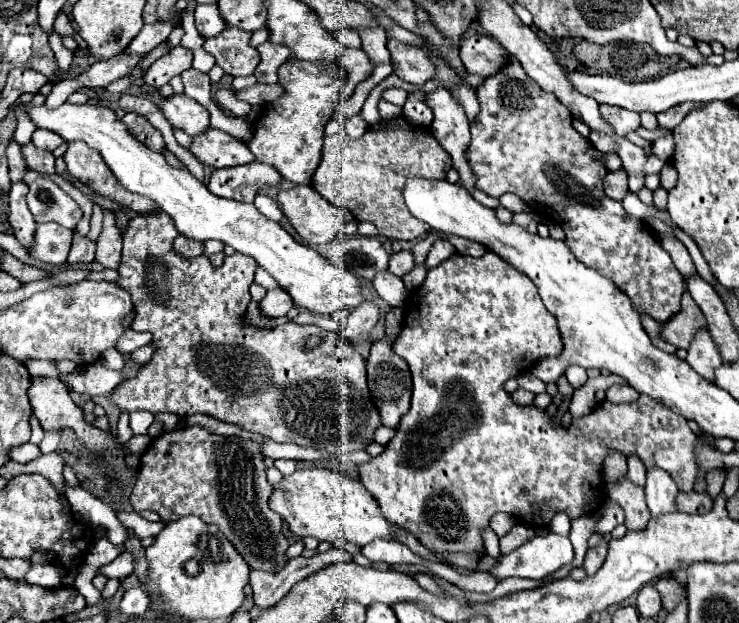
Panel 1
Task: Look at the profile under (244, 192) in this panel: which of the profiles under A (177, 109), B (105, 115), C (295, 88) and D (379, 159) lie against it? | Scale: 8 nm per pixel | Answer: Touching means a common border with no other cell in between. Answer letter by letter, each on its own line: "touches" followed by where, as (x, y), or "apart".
A: apart
B: touches (226, 197)
C: touches (271, 167)
D: apart

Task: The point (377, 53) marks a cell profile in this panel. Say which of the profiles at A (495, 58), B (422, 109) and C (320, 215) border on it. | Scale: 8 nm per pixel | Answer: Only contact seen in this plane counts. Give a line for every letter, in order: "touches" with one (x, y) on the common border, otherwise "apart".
A: apart
B: apart
C: apart

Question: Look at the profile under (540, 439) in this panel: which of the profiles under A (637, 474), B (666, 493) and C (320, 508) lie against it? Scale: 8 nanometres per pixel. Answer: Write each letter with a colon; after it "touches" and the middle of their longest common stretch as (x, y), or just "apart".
A: touches (640, 458)
B: touches (667, 471)
C: touches (377, 502)

